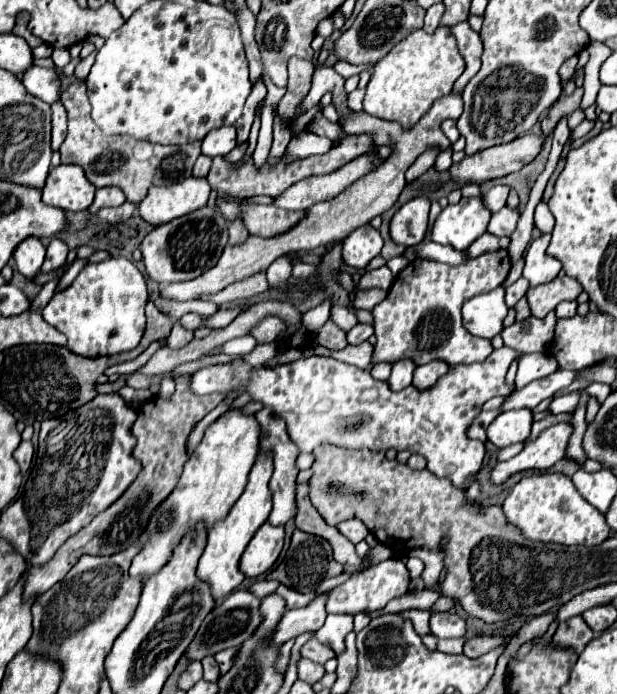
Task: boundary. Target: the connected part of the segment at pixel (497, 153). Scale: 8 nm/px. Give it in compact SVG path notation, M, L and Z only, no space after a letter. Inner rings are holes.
M528 132L508 144L498 144L474 156L466 156L460 164L450 166L450 176L458 182L476 184L502 178L530 164L542 150L542 142L544 140L540 136Z

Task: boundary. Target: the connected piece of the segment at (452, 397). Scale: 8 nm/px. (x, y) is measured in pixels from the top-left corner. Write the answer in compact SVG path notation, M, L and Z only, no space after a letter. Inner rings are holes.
M504 346L494 350L484 362L450 368L432 392L416 392L416 388L410 386L404 388L404 392L392 392L386 382L374 380L368 370L324 356L302 358L274 370L250 368L242 362L208 366L192 374L190 388L196 394L230 394L252 380L248 386L252 400L262 402L286 420L288 434L300 452L312 452L318 444L368 450L410 450L412 454L426 458L432 474L452 480L460 490L468 490L474 482L472 476L478 472L484 458L484 444L464 436L464 428L472 424L472 416L480 414L486 400L494 396L510 396L514 390L550 376L556 370L558 362L550 352L520 354ZM514 360L518 360L518 374L514 386L510 386L506 382L506 372Z

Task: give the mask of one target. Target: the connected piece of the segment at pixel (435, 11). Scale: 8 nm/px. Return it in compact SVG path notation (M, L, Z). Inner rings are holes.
M436 4L436 6L430 6L428 12L426 12L426 18L424 18L424 32L428 34L434 34L440 26L442 26L442 14L444 14L444 4Z

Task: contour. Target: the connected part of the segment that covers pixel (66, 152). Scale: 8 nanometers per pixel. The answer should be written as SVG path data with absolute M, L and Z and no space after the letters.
M82 80L72 82L60 94L60 102L68 112L68 136L60 148L62 164L82 166L86 178L96 188L116 186L124 192L128 202L138 204L140 200L144 200L150 186L166 186L170 180L174 180L174 174L176 174L176 182L192 176L192 166L200 156L198 140L186 146L154 144L154 152L148 158L142 158L142 152L136 152L136 148L140 148L142 144L140 140L132 140L130 136L106 136L96 128L96 124L90 118L90 102L86 96L86 84Z

